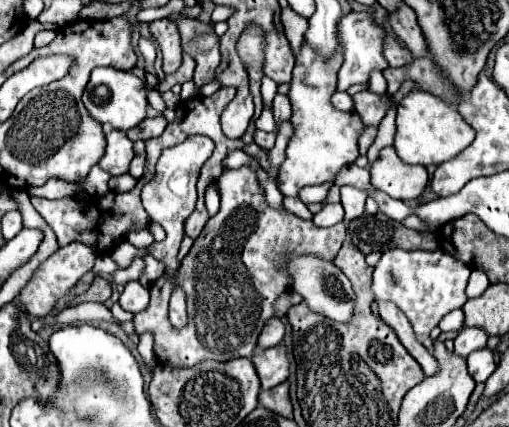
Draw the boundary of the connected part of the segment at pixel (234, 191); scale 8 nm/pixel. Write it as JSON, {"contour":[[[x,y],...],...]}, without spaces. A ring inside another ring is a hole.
{"contour":[[[249,168],[225,170],[217,184],[221,210],[217,216],[209,218],[201,236],[183,258],[175,272],[177,282],[169,282],[167,274],[155,280],[149,288],[151,302],[147,310],[133,318],[137,334],[147,330],[153,332],[155,356],[161,364],[189,368],[207,358],[225,362],[251,356],[265,320],[273,316],[273,302],[291,286],[289,276],[275,268],[275,262],[281,260],[279,256],[289,252],[291,256],[315,254],[333,260],[343,244],[341,236],[345,240],[343,222],[329,228],[317,228],[311,220],[303,220],[283,206],[271,208],[255,172]],[[175,284],[181,286],[187,296],[189,322],[185,328],[173,328],[167,316],[171,288]]]}

